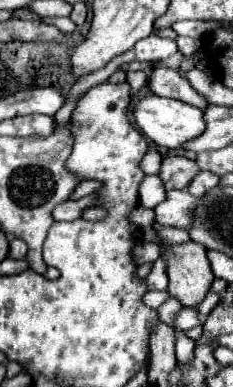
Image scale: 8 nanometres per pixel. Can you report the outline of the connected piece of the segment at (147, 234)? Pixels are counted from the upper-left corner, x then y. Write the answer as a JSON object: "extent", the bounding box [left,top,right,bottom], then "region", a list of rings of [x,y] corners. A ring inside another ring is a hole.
{"extent":[142,227,214,307],"region":[[[152,227],[142,229],[142,239],[150,241],[150,243],[156,243],[160,247],[160,255],[166,261],[166,275],[168,275],[168,281],[170,281],[168,283],[168,293],[174,295],[184,307],[196,307],[204,299],[204,295],[208,293],[210,283],[214,281],[214,275],[210,271],[210,263],[206,259],[206,249],[202,245],[194,243],[194,241],[166,247],[164,241],[160,239],[160,235],[156,235],[156,231]]]}

